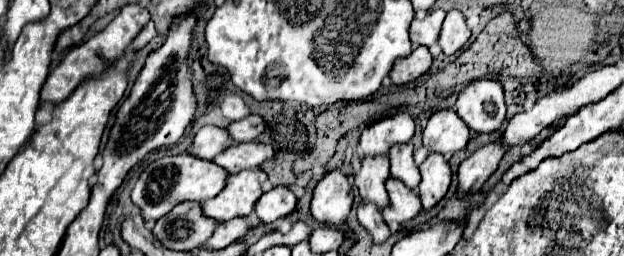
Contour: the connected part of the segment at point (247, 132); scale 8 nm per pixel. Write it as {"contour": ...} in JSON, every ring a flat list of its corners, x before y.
{"contour":[[247,116,243,120,237,120,237,122,231,122,227,126,227,132,231,136,231,140,235,144,241,144,241,142,253,142,261,132,265,130,265,120,261,116]]}

